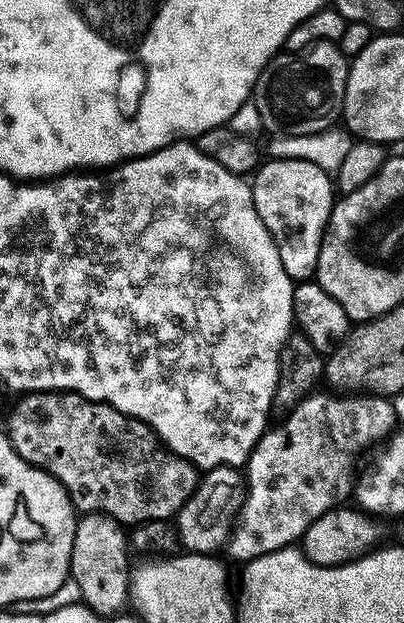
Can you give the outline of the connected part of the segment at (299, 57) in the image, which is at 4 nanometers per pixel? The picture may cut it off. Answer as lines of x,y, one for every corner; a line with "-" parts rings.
317,41
298,53
279,51
254,84
252,102
260,113
263,130
287,137
331,128
342,111
349,69
350,61
333,41

